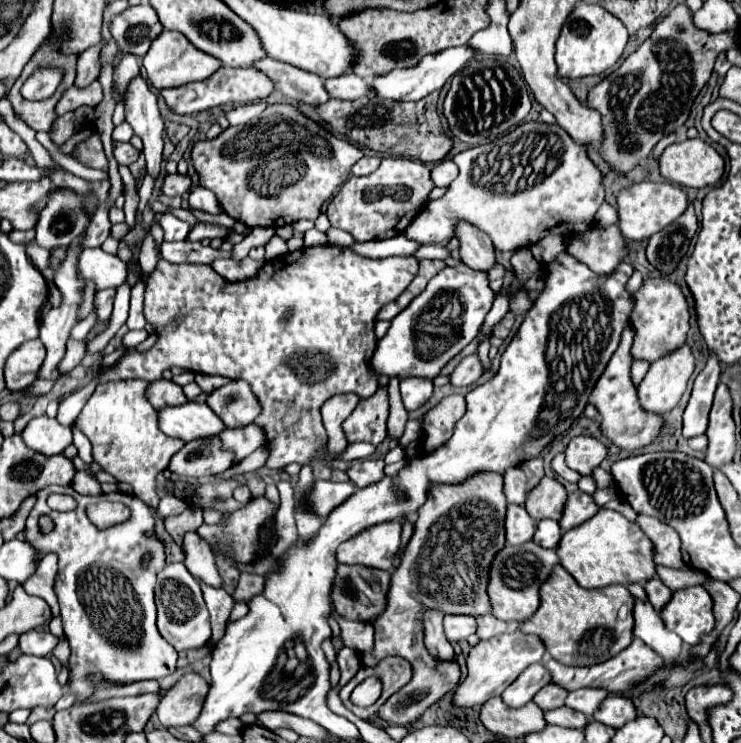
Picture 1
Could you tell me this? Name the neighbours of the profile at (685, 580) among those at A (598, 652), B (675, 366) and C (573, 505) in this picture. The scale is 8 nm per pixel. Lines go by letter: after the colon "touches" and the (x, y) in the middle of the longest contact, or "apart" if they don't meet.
A: apart
B: apart
C: apart

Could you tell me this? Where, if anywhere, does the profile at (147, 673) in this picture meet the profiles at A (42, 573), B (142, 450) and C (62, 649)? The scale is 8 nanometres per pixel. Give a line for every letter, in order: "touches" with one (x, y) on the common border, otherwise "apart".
A: touches (54, 578)
B: touches (143, 501)
C: touches (70, 650)

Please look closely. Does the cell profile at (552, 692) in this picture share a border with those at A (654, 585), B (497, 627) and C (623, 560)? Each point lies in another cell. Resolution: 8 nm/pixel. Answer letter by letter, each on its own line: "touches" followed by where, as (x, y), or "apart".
A: apart
B: apart
C: apart

